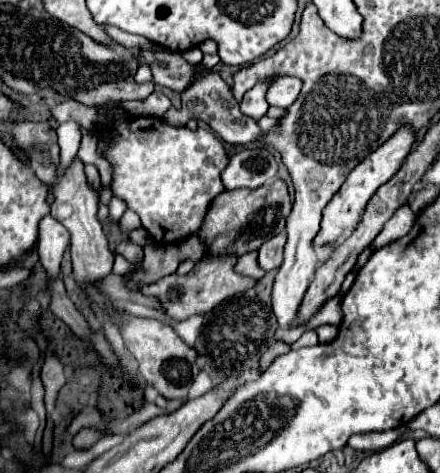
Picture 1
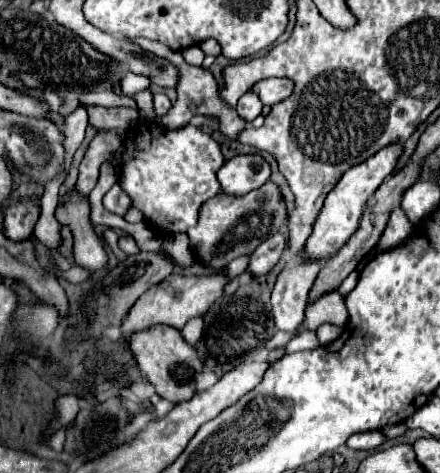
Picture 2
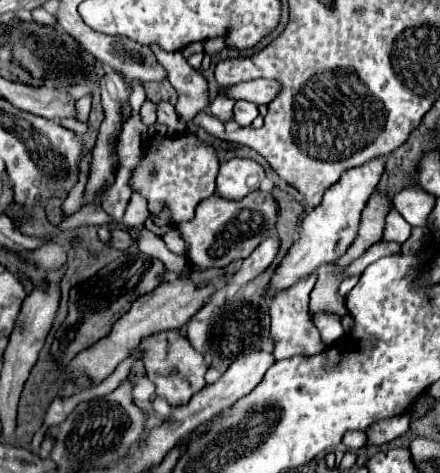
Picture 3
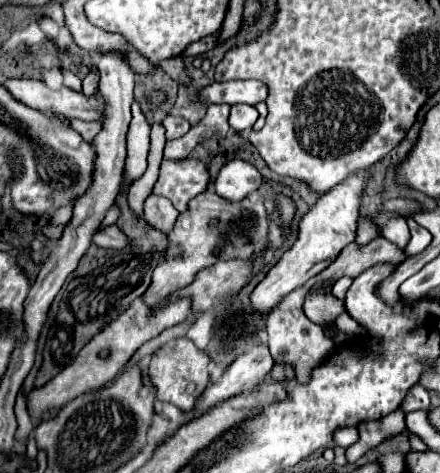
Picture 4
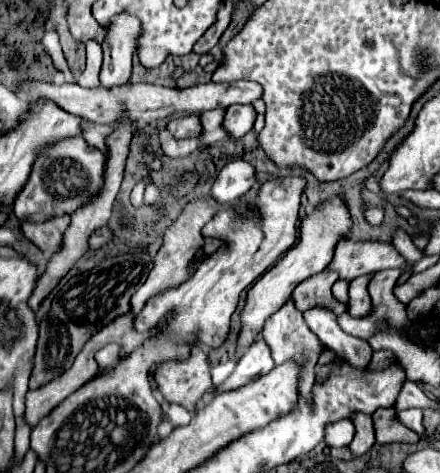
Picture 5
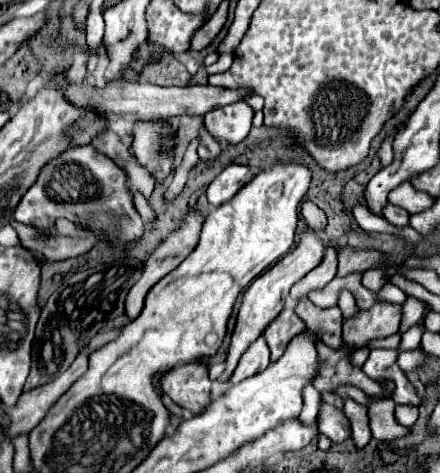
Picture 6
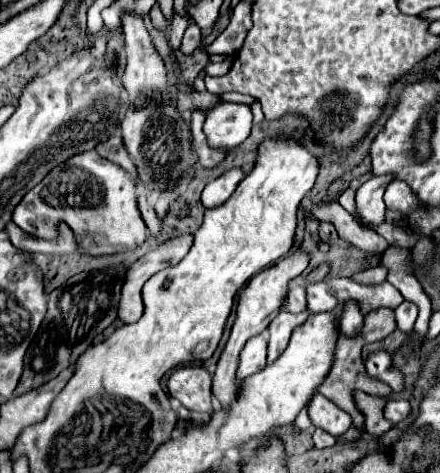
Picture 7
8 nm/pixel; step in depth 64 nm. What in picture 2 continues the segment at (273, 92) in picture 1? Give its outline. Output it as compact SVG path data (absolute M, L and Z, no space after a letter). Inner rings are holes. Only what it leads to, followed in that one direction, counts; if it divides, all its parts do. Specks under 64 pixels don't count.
M268 78L268 80L256 82L248 92L254 92L262 104L270 106L270 104L276 104L290 96L292 82L284 80L284 78Z

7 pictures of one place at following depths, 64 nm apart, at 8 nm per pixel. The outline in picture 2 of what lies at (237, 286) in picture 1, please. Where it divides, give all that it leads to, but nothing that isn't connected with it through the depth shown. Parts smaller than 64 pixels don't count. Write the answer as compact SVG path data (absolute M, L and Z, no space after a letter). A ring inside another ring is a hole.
M268 182L258 190L244 196L224 196L216 194L202 204L198 214L198 224L188 228L190 248L194 256L210 268L224 268L238 256L252 254L266 238L280 232L286 222L286 202L278 192L278 186ZM172 274L172 276L164 278L160 284L156 284L156 288L150 288L148 292L144 292L144 296L140 296L140 300L136 300L136 304L130 308L126 320L122 322L124 340L128 340L128 336L132 332L140 332L140 330L152 328L156 324L166 324L166 326L180 330L190 318L206 314L206 310L222 296L226 282L228 282L228 278L222 274L218 274L218 276Z

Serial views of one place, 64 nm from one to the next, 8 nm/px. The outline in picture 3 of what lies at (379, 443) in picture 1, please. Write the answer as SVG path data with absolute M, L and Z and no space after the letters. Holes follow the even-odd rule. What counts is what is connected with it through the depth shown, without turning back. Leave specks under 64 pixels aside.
M350 430L350 432L346 432L344 438L342 438L342 444L344 444L346 448L352 448L352 450L362 448L364 442L366 442L366 434L360 432L360 430Z

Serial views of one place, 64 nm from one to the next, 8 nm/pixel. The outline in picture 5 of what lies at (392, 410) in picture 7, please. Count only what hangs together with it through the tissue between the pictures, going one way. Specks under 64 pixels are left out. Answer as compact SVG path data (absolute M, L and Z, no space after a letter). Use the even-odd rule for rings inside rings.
M418 408L398 410L398 420L400 420L404 426L412 428L414 432L418 432L418 434L424 432L424 426L422 426L422 410L418 410Z

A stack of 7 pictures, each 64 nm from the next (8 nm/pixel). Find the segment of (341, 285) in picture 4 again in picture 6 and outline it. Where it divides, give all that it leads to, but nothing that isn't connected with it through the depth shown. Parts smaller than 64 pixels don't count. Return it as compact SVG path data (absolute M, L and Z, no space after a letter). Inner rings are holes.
M342 290L342 292L340 292L338 306L340 306L340 310L342 310L342 318L344 318L344 320L350 320L350 318L354 318L354 316L360 312L358 306L356 306L354 296L352 296L348 290Z

